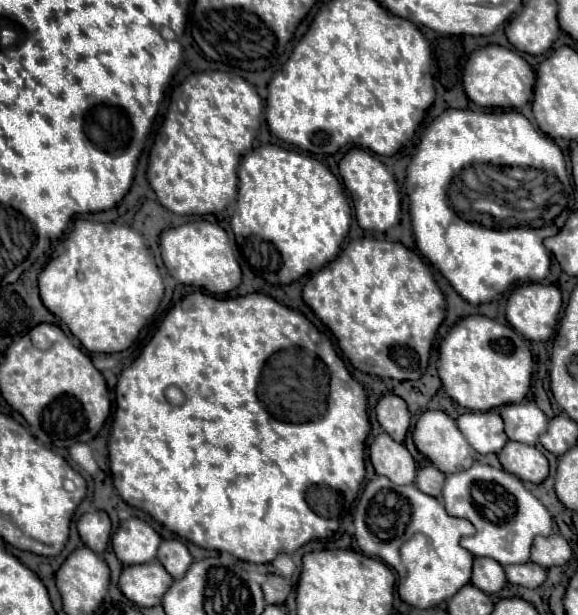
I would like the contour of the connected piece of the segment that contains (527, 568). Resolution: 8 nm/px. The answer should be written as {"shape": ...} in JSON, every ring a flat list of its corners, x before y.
{"shape":[[521,563,521,565,509,565,505,567,507,581,513,585,521,585,527,589,535,589,545,581,547,571,535,563]]}

